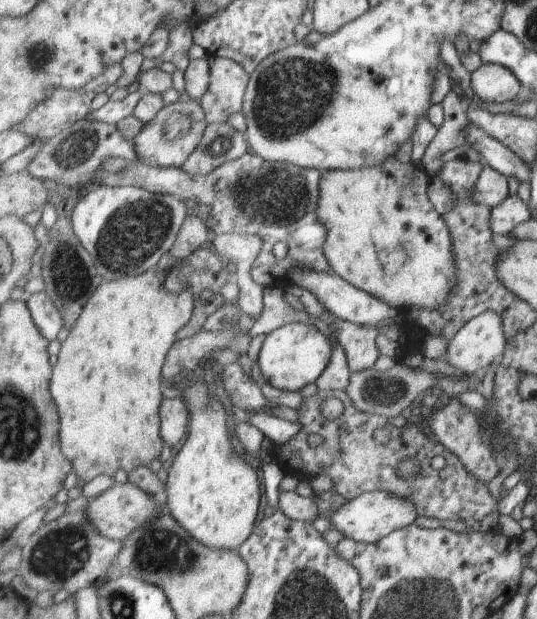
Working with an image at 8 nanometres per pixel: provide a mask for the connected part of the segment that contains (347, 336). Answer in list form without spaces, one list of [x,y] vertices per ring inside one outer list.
[[[326,309],[318,311],[322,319],[337,334],[337,339],[347,353],[347,360],[353,372],[361,372],[375,367],[380,359],[378,333],[380,330],[340,319]]]

